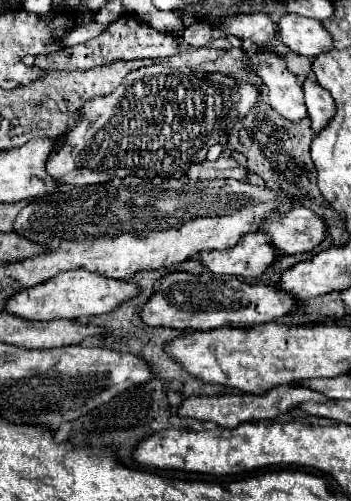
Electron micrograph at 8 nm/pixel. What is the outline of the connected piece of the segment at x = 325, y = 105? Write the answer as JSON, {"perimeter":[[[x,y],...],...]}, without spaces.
{"perimeter":[[[307,77],[303,83],[303,91],[305,91],[305,105],[311,117],[311,129],[319,131],[323,127],[327,127],[327,123],[335,117],[335,103],[333,97],[327,89],[319,87],[319,83],[315,81],[315,77]]]}

